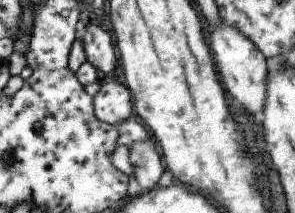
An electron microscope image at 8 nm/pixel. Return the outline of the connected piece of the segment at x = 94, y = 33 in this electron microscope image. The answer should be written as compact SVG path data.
M90 24L86 26L81 38L88 61L101 72L103 78L104 75L113 74L117 67L117 51L113 37L105 29Z

